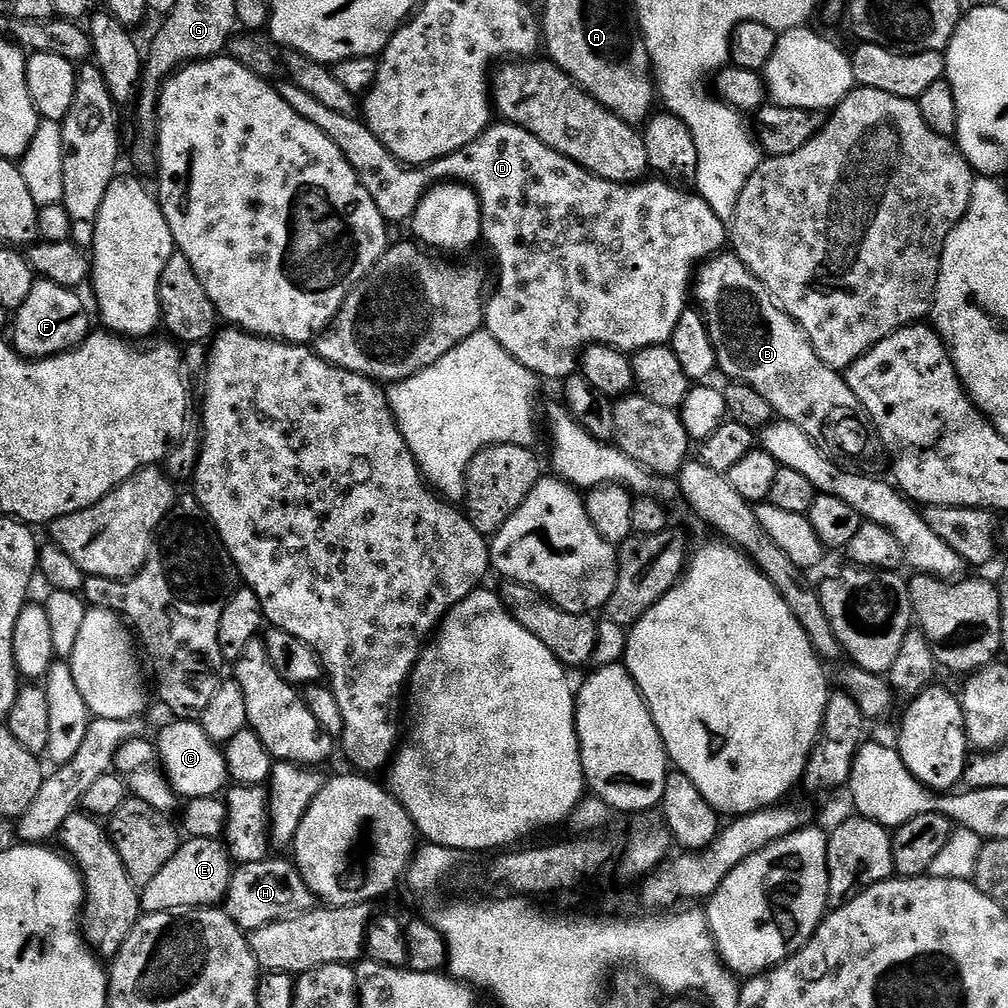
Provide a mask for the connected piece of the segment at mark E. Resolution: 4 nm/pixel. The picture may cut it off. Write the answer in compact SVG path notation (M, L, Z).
M188 838L179 850L158 870L150 883L143 885L140 906L145 913L179 912L182 908L215 908L223 905L232 881L234 861L220 840Z

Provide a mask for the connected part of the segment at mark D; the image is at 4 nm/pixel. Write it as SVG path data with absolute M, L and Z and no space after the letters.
M290 82L279 85L278 90L282 98L290 102L290 106L294 106L294 110L302 114L302 118L306 118L306 122L314 122L314 126L318 126L318 130L322 130L322 134L326 134L326 138L330 138L330 142L334 142L338 150L342 150L342 154L358 174L360 184L366 186L366 194L374 198L374 206L378 206L382 218L389 225L395 226L395 224L402 223L403 220L404 223L411 221L418 202L434 184L459 182L476 191L477 196L480 197L480 209L482 210L482 230L484 231L482 240L485 245L488 243L488 248L492 251L493 258L496 259L494 287L484 305L484 328L499 342L502 350L509 352L518 362L522 362L522 366L526 366L526 370L530 370L535 376L545 381L548 379L562 382L567 376L573 375L577 371L581 352L589 344L609 344L610 347L629 354L642 350L646 346L668 344L674 334L674 326L678 326L678 318L682 318L684 309L689 303L690 289L693 287L694 273L698 266L705 260L711 260L723 249L720 248L723 244L725 247L729 243L730 232L725 221L720 220L714 210L695 191L681 190L677 185L659 178L645 178L639 181L638 186L615 184L606 178L598 178L593 172L587 172L570 158L558 154L558 150L550 150L546 142L534 138L534 134L530 134L525 128L519 128L516 124L493 123L474 142L470 142L462 150L444 156L427 166L409 166L401 164L396 157L390 154L390 150L386 150L386 146L382 146L382 142L378 142L378 138L374 138L374 134L363 119L329 110L322 102L317 102L313 96L306 94L306 90L298 90L298 86Z

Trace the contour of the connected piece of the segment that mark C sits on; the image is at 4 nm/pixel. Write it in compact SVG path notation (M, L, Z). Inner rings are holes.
M173 719L160 732L158 751L160 767L163 768L177 797L185 801L207 796L220 796L225 791L224 784L229 783L228 771L221 745L214 743L195 720Z

